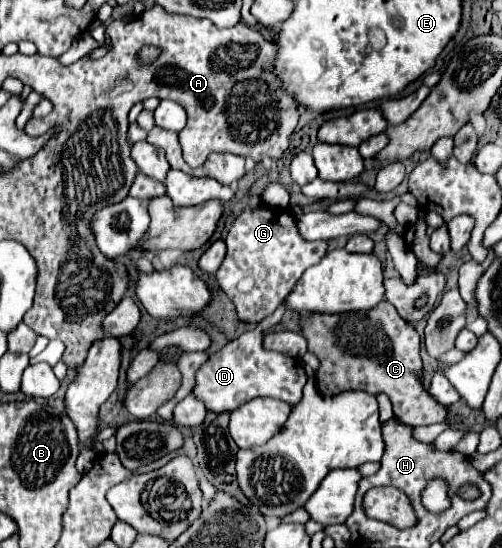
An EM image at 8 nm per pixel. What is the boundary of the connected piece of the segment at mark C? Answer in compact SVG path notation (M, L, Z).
M382 301L370 311L342 315L310 315L310 323L302 327L308 351L320 359L316 373L320 393L332 397L342 391L362 389L378 395L386 393L392 401L394 415L412 427L442 423L446 407L436 403L422 387L418 375L422 371L420 337L408 321L400 319L396 309Z

